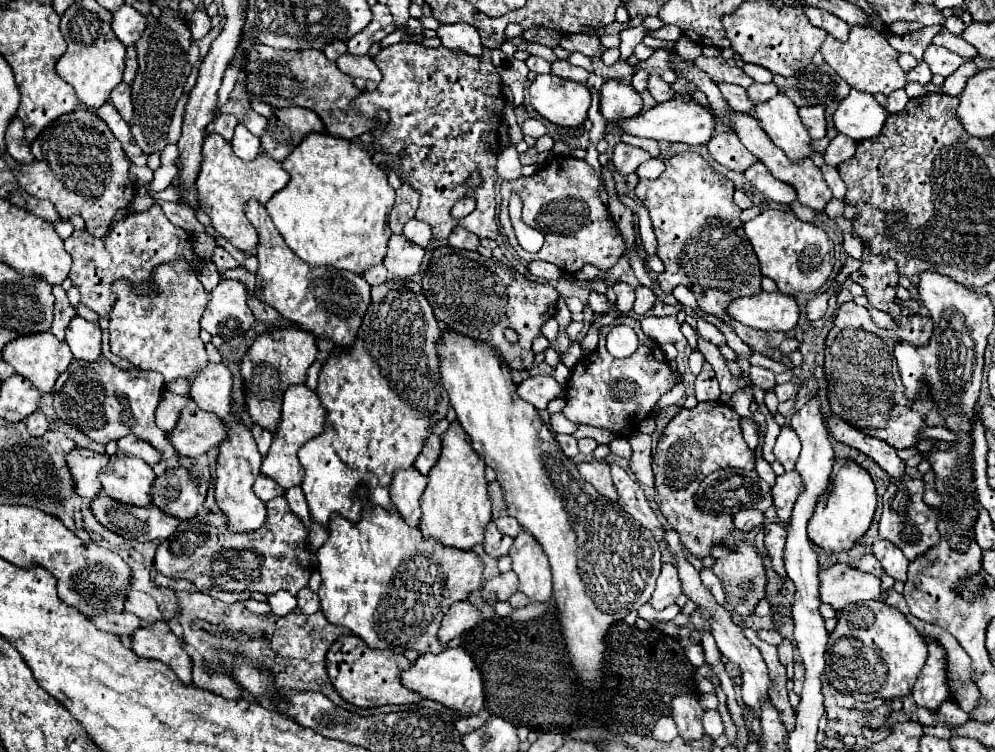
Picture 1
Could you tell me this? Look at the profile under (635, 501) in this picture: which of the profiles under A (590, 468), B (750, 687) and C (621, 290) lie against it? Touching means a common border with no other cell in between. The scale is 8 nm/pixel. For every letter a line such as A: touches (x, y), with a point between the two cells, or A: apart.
A: touches (612, 482)
B: touches (661, 537)
C: apart

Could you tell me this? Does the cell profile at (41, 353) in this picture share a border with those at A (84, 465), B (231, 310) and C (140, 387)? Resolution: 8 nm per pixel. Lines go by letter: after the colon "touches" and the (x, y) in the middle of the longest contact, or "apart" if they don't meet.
A: apart
B: apart
C: touches (61, 375)

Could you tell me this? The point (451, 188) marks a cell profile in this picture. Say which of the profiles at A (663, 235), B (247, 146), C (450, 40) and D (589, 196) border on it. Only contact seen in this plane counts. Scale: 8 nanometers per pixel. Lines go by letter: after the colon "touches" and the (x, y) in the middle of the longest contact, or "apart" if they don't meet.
A: apart
B: apart
C: touches (463, 50)
D: touches (498, 222)

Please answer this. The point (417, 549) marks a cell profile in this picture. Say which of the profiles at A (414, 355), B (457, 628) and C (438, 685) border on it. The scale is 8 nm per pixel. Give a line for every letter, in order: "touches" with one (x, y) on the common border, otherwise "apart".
A: touches (361, 506)
B: touches (442, 618)
C: touches (434, 652)

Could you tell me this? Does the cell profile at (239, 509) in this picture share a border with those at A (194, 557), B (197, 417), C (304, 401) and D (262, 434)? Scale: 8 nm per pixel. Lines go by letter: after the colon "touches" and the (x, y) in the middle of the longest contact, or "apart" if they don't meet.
A: touches (248, 530)
B: touches (225, 435)
C: touches (260, 465)
D: touches (256, 444)

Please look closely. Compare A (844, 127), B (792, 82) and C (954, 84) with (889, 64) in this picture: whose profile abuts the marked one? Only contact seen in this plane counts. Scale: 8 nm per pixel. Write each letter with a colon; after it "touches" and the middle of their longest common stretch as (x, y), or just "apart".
A: touches (862, 92)
B: touches (838, 75)
C: apart

